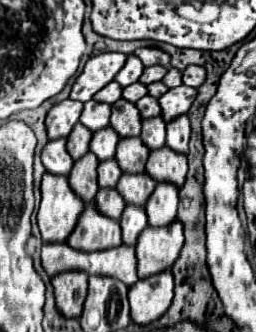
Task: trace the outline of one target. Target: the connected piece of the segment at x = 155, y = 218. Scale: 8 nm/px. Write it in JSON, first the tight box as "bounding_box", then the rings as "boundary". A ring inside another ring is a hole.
{"bounding_box":[146,184,178,226],"boundary":[[[156,184],[156,190],[146,202],[150,226],[170,224],[178,210],[178,188],[174,184]]]}

